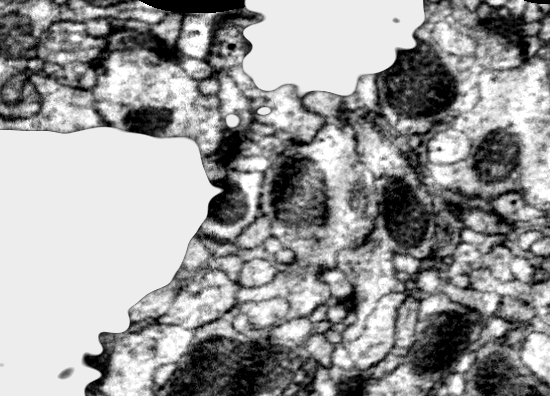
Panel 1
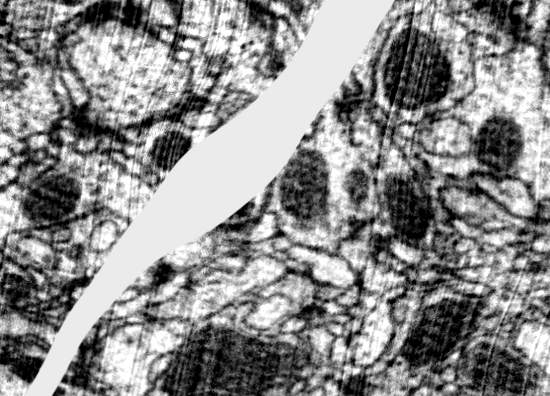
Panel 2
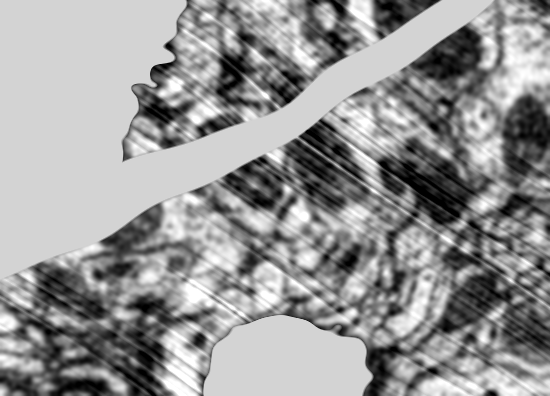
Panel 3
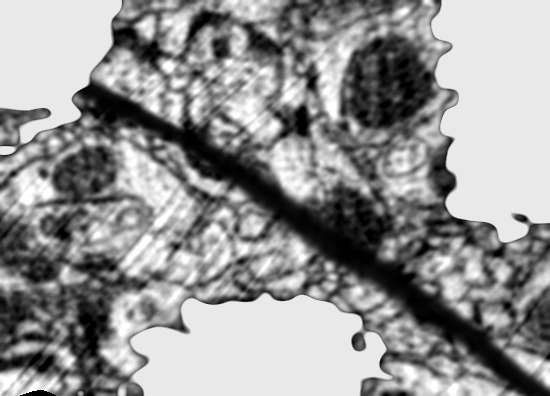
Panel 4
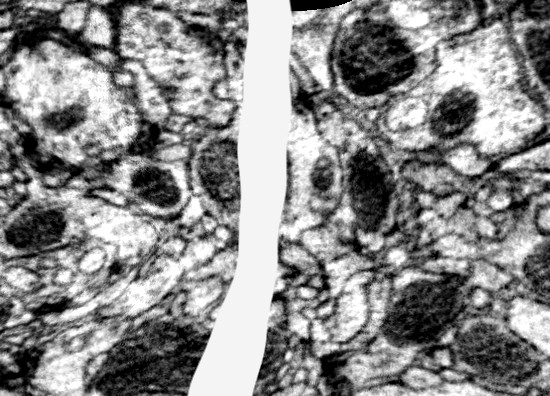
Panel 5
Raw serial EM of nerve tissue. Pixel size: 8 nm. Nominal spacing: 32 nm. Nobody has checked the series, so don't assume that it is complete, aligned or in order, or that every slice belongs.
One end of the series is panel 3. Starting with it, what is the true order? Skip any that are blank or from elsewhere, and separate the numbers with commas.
3, 4, 1, 5, 2

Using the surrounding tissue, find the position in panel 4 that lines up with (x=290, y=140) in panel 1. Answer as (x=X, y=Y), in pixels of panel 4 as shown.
(x=247, y=141)

